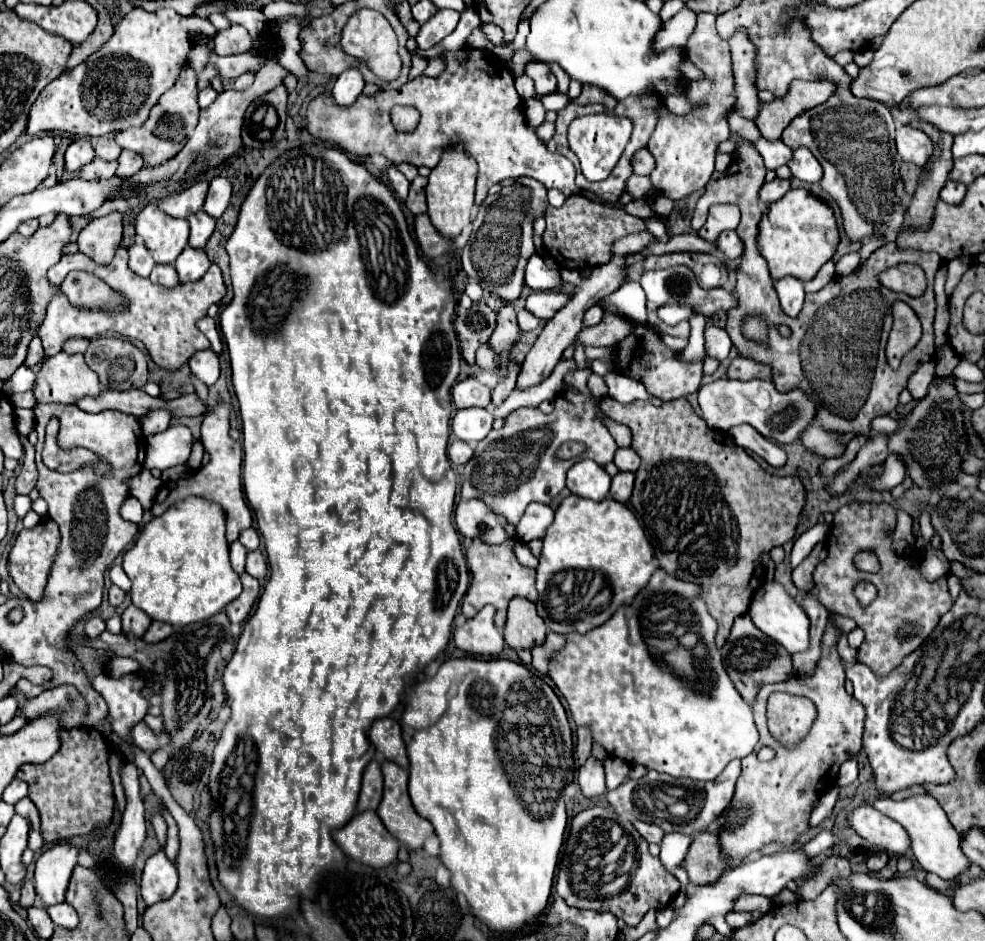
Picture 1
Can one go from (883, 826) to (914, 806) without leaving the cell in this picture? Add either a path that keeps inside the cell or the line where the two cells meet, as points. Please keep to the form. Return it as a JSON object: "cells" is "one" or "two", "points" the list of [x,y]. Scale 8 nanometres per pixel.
{"cells":"two","points":[[873,806],[886,816],[892,817],[905,828],[910,837],[911,855]]}

